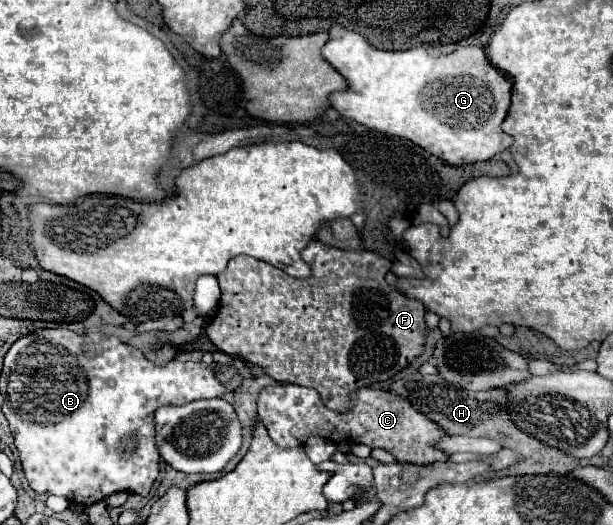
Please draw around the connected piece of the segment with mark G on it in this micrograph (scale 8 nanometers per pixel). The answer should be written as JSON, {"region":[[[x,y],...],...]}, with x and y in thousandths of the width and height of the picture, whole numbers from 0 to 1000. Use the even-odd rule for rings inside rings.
{"region":[[[566,59],[560,70],[533,78],[524,109],[566,154],[563,173],[537,181],[537,200],[563,227],[579,227],[628,257],[667,265],[736,314],[798,307],[837,272],[817,250],[817,234],[830,211],[834,154],[798,120],[788,90],[759,86],[736,105],[703,109],[690,90],[622,97],[602,86],[586,63]],[[755,128],[775,147],[723,147],[749,143]]]}

